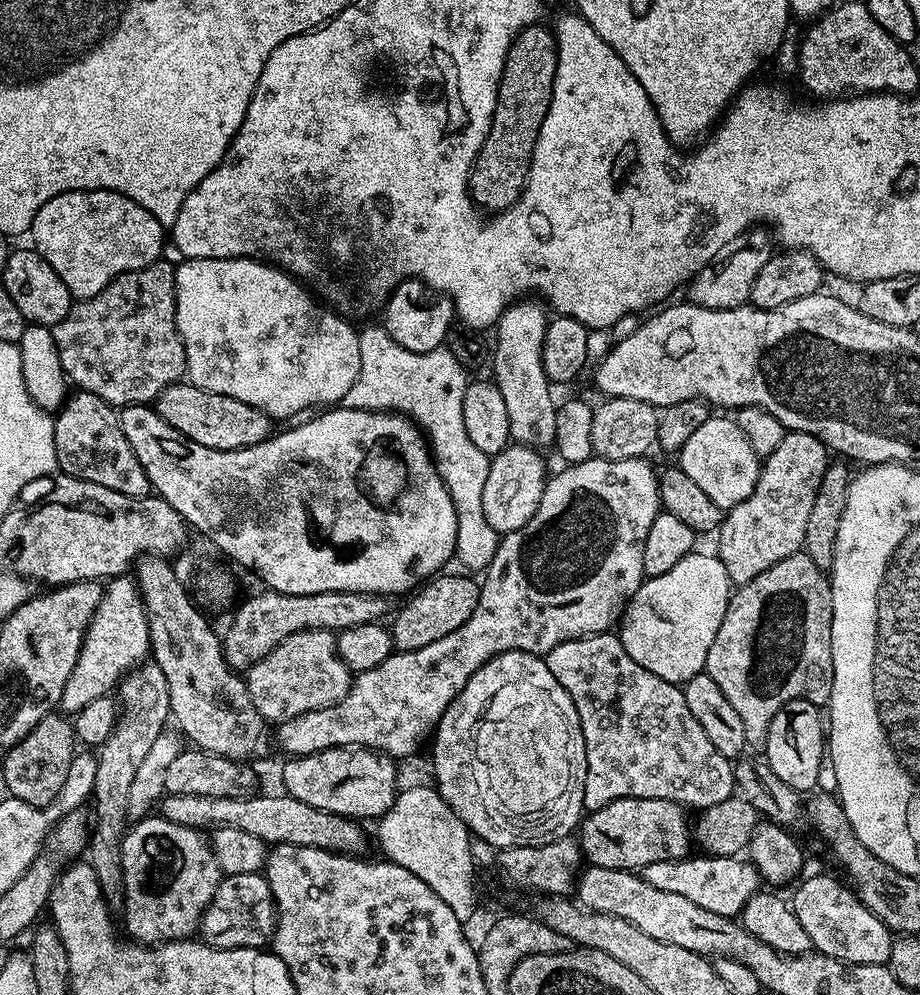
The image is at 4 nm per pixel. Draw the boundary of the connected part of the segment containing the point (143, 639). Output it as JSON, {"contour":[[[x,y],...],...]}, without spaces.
{"contour":[[[121,574],[109,579],[107,584],[100,597],[100,605],[84,633],[74,670],[62,690],[59,707],[65,708],[63,711],[68,714],[80,712],[82,706],[94,702],[94,698],[109,695],[120,684],[126,670],[139,665],[144,660],[143,656],[150,652],[148,615],[144,612],[144,601],[135,579],[131,575]]]}

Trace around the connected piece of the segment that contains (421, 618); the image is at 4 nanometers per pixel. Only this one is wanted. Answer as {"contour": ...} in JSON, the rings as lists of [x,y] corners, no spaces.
{"contour":[[[468,574],[444,575],[429,579],[421,587],[425,587],[421,592],[413,591],[407,597],[409,600],[405,602],[404,609],[397,614],[396,621],[390,624],[392,646],[396,652],[413,652],[422,646],[430,646],[430,642],[438,642],[438,638],[446,638],[446,634],[458,630],[458,626],[462,626],[462,622],[474,614],[474,606],[478,606],[480,597],[480,584],[472,581],[475,579]]]}

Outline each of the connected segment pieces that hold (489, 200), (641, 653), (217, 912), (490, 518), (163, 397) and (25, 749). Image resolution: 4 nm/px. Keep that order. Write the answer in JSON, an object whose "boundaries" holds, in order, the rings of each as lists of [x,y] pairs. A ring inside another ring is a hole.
{"boundaries":[[[[537,22],[521,28],[512,41],[504,59],[502,78],[498,86],[496,109],[490,122],[486,142],[476,156],[472,172],[468,175],[468,186],[472,203],[488,214],[504,212],[513,208],[524,193],[528,171],[532,169],[534,146],[550,106],[552,87],[556,77],[556,37]]],[[[700,551],[689,552],[686,558],[670,566],[666,574],[647,577],[624,607],[624,614],[618,621],[618,635],[622,646],[626,646],[626,654],[630,654],[638,666],[646,666],[650,674],[658,674],[658,678],[666,678],[666,682],[681,686],[704,671],[710,642],[714,642],[714,634],[718,634],[718,626],[722,626],[730,599],[726,566],[722,566],[719,555],[707,556]]],[[[250,873],[225,875],[200,917],[198,936],[213,948],[248,947],[256,950],[269,943],[275,926],[276,906],[272,903],[272,891],[267,879],[263,875]]],[[[514,442],[491,459],[482,492],[482,504],[487,524],[494,526],[496,532],[519,532],[537,512],[548,476],[539,456],[541,455],[528,445]]],[[[177,382],[162,389],[154,401],[154,407],[156,413],[171,428],[178,430],[185,440],[193,440],[198,442],[198,446],[214,450],[251,448],[274,432],[273,417],[267,416],[261,409],[246,406],[246,402],[238,402],[229,396],[207,392],[187,382]]],[[[49,714],[17,742],[8,755],[3,757],[4,784],[13,797],[29,803],[30,806],[43,809],[56,799],[62,784],[69,773],[73,756],[78,752],[78,741],[71,723],[63,720],[63,715]]]]}

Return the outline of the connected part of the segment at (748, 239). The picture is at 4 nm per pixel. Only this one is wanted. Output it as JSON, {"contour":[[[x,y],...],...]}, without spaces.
{"contour":[[[756,226],[739,235],[735,240],[722,246],[722,250],[709,264],[702,266],[695,276],[688,281],[687,299],[698,306],[706,306],[710,310],[730,310],[743,308],[752,299],[754,278],[762,271],[762,266],[774,254],[774,236],[767,227]]]}

